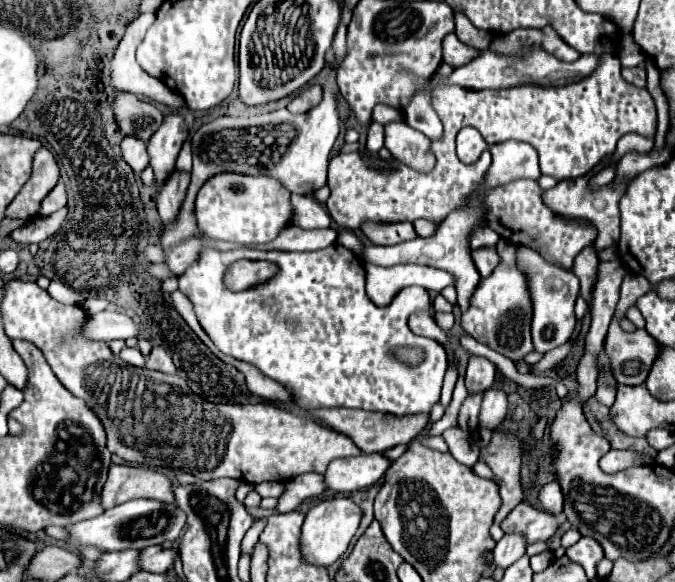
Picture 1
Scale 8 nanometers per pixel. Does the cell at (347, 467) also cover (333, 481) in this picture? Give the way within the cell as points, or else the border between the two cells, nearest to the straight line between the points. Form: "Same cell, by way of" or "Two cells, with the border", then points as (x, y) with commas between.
Same cell, by way of (335, 477)

